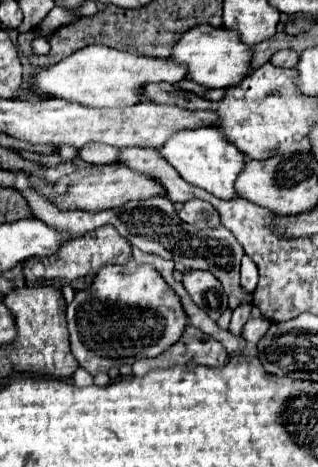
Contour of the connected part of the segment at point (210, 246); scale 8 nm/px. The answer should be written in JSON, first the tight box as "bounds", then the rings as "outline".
{"bounds":[25,188,251,308],"outline":[[[25,188],[25,196],[29,196],[29,204],[33,204],[33,212],[37,212],[37,218],[59,232],[69,232],[79,236],[103,224],[111,224],[123,238],[127,238],[133,246],[137,246],[143,252],[151,252],[161,258],[179,262],[185,268],[211,270],[221,280],[225,294],[229,296],[231,308],[237,308],[237,304],[243,304],[243,302],[251,302],[251,294],[239,286],[239,264],[243,258],[243,248],[241,244],[237,244],[235,236],[223,226],[197,230],[181,222],[173,202],[167,196],[151,196],[145,200],[135,200],[119,208],[109,208],[101,212],[57,212],[53,204],[45,204],[45,200],[37,196],[37,192],[29,192],[29,188]]]}

